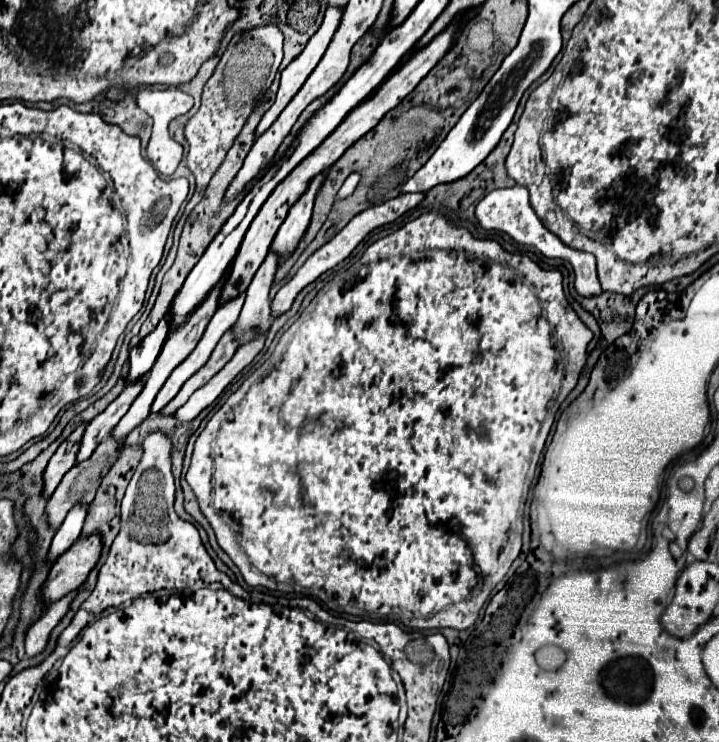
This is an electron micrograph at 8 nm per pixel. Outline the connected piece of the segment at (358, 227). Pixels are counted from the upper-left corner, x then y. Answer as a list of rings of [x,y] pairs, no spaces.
[[[408,193],[408,195],[398,195],[396,199],[390,199],[390,201],[386,201],[386,203],[382,203],[382,205],[376,205],[376,207],[370,207],[370,209],[366,209],[366,211],[362,211],[362,213],[358,213],[334,239],[330,239],[326,245],[322,245],[316,253],[312,253],[308,259],[306,259],[306,263],[296,271],[296,275],[286,283],[286,285],[282,285],[280,287],[280,291],[276,293],[276,297],[272,299],[272,303],[270,303],[270,309],[272,309],[272,315],[270,315],[270,321],[274,321],[274,319],[278,319],[280,315],[284,315],[286,311],[290,311],[290,307],[292,307],[292,303],[294,303],[294,299],[298,297],[298,293],[304,289],[304,287],[308,287],[310,283],[314,283],[322,273],[326,273],[328,269],[332,269],[334,265],[338,265],[340,261],[344,261],[352,251],[354,251],[354,247],[372,231],[372,229],[376,229],[376,227],[382,227],[382,225],[386,225],[386,223],[392,223],[392,221],[396,221],[398,217],[402,217],[408,209],[412,209],[412,207],[416,207],[420,201],[424,199],[424,193]]]

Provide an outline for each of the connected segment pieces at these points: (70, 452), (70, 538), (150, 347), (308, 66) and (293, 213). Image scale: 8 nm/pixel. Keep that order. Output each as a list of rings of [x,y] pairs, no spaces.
[[[88,423],[78,425],[78,427],[72,431],[72,435],[70,435],[70,437],[58,447],[58,451],[52,455],[52,459],[50,459],[50,463],[48,463],[46,471],[44,471],[44,495],[46,495],[46,497],[54,493],[54,489],[56,489],[58,483],[62,481],[62,477],[74,467],[86,425],[88,425]]]
[[[76,503],[76,507],[72,507],[68,511],[64,523],[60,525],[60,529],[52,541],[50,559],[58,559],[80,537],[86,515],[88,515],[88,503]]]
[[[168,311],[162,317],[162,321],[156,325],[156,329],[152,333],[148,333],[130,351],[130,359],[128,359],[130,361],[130,375],[128,375],[128,379],[136,379],[136,375],[146,375],[152,369],[152,365],[154,365],[154,361],[156,361],[162,345],[164,345],[164,339],[170,333],[170,323],[172,323],[172,317]]]
[[[328,7],[326,13],[324,13],[322,25],[310,37],[310,41],[306,43],[304,51],[282,71],[280,89],[276,93],[276,101],[266,111],[264,119],[260,121],[260,127],[256,129],[256,135],[262,135],[276,121],[276,115],[280,115],[280,111],[290,103],[290,99],[296,95],[296,91],[300,91],[300,87],[306,83],[306,79],[310,77],[310,73],[314,71],[318,61],[322,59],[324,51],[328,49],[334,33],[336,33],[336,29],[340,25],[342,13],[344,13],[344,9],[340,9],[340,7]]]
[[[328,169],[322,171],[320,175],[316,175],[308,189],[304,191],[304,195],[290,207],[288,211],[288,217],[284,219],[284,223],[280,225],[276,237],[274,237],[274,243],[272,243],[272,249],[282,257],[290,257],[294,251],[296,251],[296,245],[298,241],[302,239],[302,235],[306,233],[308,225],[310,225],[310,217],[312,217],[312,207],[314,207],[314,199],[316,199],[316,193],[320,191],[320,187],[324,185],[326,181],[326,175],[328,175]]]

